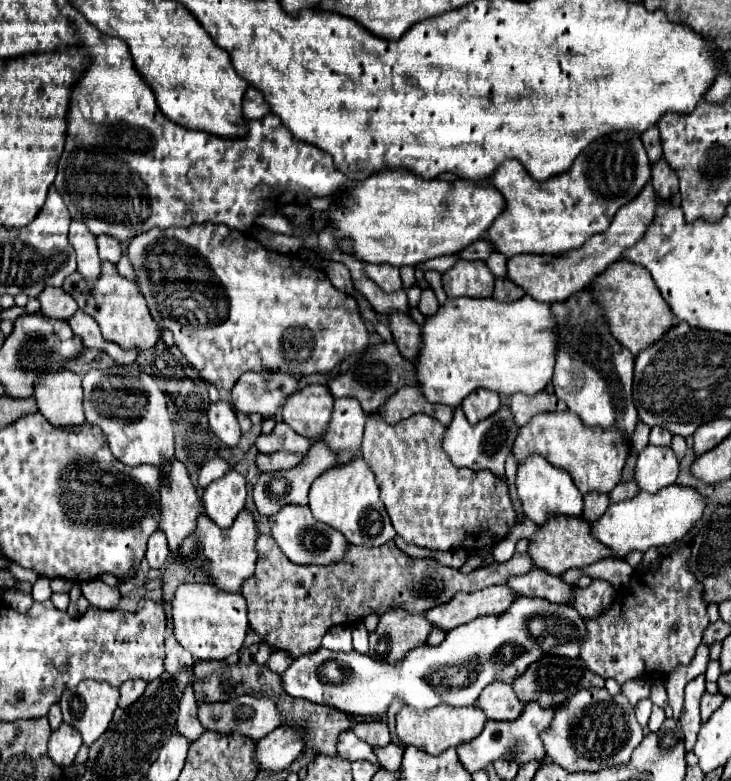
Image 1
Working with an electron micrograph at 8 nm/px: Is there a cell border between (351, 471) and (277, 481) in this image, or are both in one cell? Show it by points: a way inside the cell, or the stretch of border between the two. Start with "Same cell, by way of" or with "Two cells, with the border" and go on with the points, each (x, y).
Two cells, with the border (308, 505), (309, 491), (314, 480), (328, 468), (333, 468), (339, 464)

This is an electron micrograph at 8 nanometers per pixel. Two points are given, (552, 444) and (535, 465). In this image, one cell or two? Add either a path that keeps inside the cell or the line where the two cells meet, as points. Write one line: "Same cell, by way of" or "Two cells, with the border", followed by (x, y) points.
Two cells, with the border (519, 465), (523, 464), (524, 460), (527, 460), (532, 454), (536, 453), (544, 456), (550, 464), (567, 470), (572, 475), (576, 486), (583, 495)

